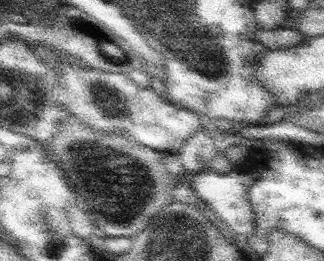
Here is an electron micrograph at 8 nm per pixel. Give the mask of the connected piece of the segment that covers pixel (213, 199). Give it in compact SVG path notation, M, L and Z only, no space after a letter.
M211 168L187 176L194 191L216 212L216 215L232 229L238 239L247 240L256 229L255 211L249 198L249 187L258 175L244 168L234 169L230 173L218 173Z

